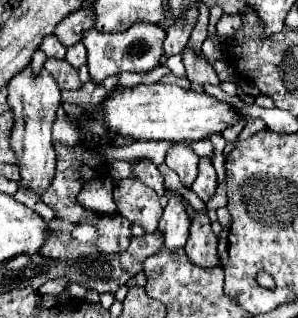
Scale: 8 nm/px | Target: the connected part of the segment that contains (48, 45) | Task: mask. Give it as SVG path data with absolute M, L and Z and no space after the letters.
M48 35L48 37L42 41L40 49L42 49L48 57L56 57L56 59L64 59L64 57L66 57L66 47L56 39L56 35Z

